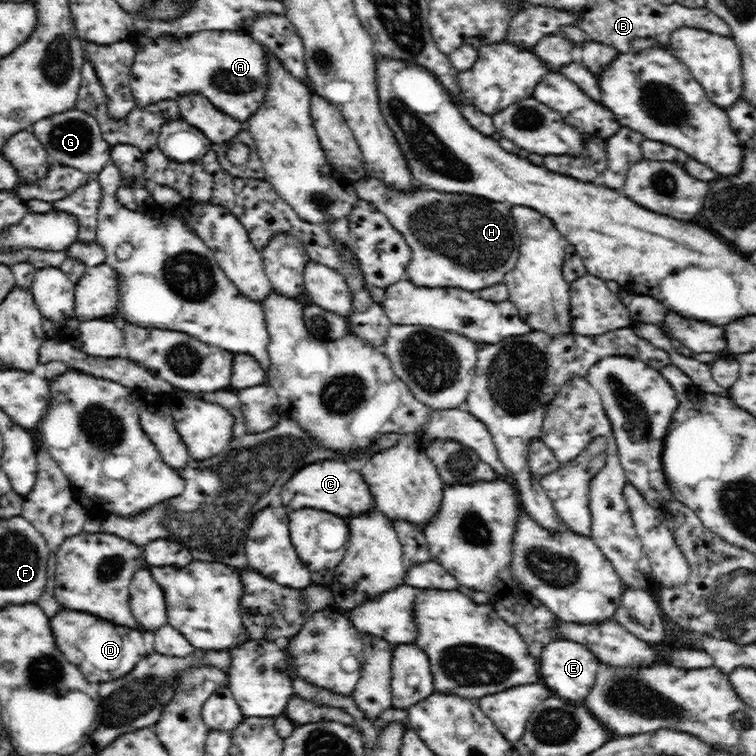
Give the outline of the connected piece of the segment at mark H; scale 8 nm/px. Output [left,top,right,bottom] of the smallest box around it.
[354,175,521,290]

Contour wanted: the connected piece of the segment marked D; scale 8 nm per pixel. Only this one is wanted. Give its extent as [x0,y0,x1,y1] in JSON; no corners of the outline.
[51,609,150,683]

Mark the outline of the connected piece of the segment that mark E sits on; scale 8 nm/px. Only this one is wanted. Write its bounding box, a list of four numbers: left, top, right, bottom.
[540,639,603,703]

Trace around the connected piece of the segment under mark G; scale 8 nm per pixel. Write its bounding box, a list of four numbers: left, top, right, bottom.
[29,110,112,176]

